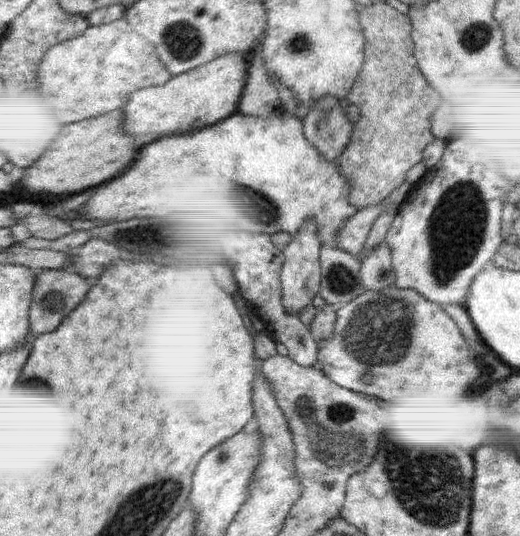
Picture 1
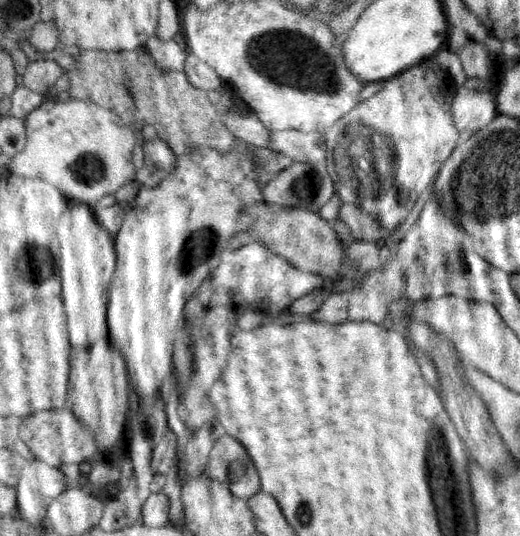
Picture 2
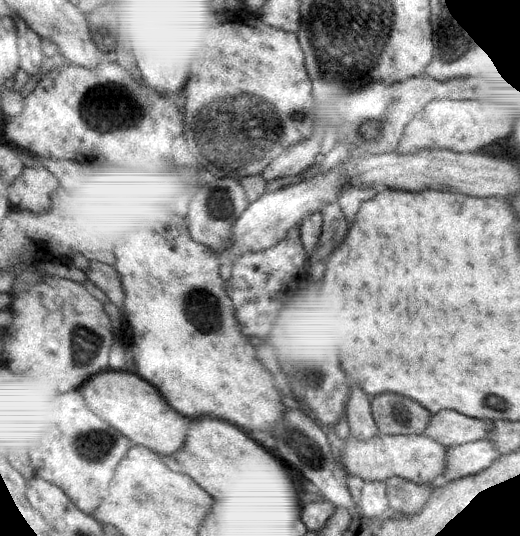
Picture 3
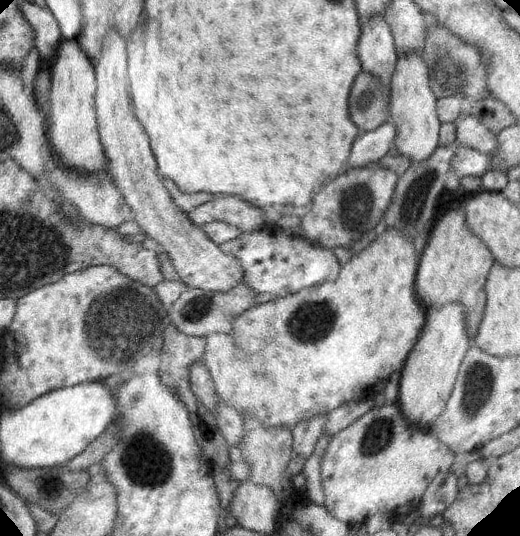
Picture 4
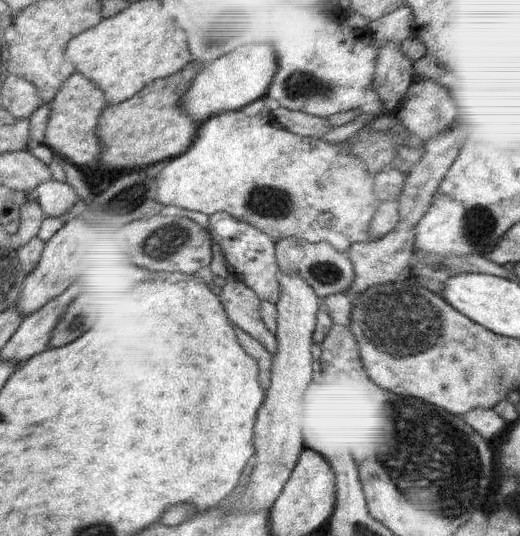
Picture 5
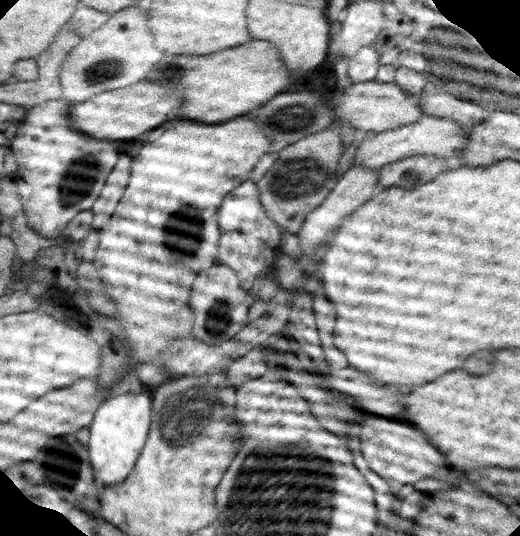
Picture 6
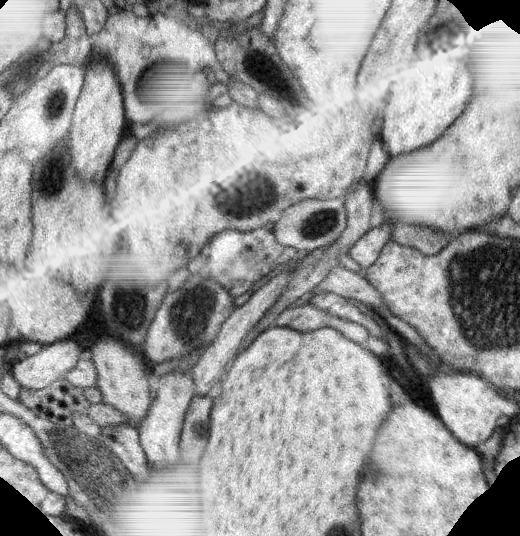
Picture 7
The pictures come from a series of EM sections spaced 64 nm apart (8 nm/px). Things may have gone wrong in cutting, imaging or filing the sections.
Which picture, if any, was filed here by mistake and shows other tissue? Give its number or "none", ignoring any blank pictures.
none

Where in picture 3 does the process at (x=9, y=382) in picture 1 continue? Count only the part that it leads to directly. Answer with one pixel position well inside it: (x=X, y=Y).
(x=450, y=426)

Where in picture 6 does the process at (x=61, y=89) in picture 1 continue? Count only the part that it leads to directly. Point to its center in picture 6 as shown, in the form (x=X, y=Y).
(x=188, y=17)

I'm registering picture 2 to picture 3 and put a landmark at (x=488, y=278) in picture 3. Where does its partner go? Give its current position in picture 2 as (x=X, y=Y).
(x=395, y=464)

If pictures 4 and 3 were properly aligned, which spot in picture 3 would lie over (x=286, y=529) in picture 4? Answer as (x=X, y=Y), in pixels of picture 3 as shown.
(x=11, y=226)

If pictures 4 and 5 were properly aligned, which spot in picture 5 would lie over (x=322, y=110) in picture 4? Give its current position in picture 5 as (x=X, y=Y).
(x=103, y=339)

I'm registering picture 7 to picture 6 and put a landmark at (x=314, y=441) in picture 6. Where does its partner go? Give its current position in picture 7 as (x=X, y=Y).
(x=446, y=327)

